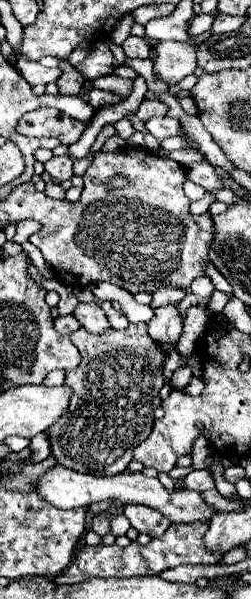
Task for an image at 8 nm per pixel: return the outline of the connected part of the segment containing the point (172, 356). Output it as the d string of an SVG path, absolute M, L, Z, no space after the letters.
M163 305L163 307L157 307L153 309L155 311L155 317L147 323L147 329L149 329L149 335L153 339L157 339L165 351L167 351L167 363L165 363L165 377L169 379L171 373L181 367L183 363L191 365L193 371L197 371L197 363L199 359L195 355L191 355L189 359L181 359L179 353L175 351L175 343L177 339L181 337L183 333L183 321L185 321L185 315L179 313L177 305Z

